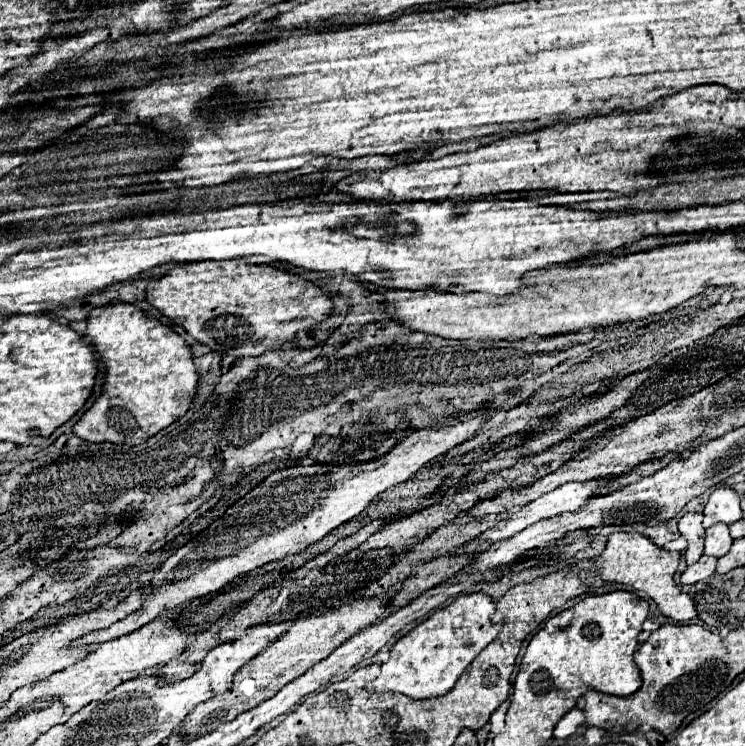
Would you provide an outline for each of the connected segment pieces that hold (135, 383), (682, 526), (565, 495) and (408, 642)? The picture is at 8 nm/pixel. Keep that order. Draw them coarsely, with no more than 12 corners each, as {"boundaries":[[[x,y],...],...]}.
{"boundaries":[[[134,304],[92,310],[94,444],[142,444],[188,412],[190,346]],[[684,514],[678,522],[688,540],[686,562],[702,556],[704,526],[702,514]],[[614,476],[568,484],[522,506],[468,542],[500,542],[544,520],[574,512]],[[462,594],[402,636],[374,686],[448,694],[498,636],[488,594]]]}

